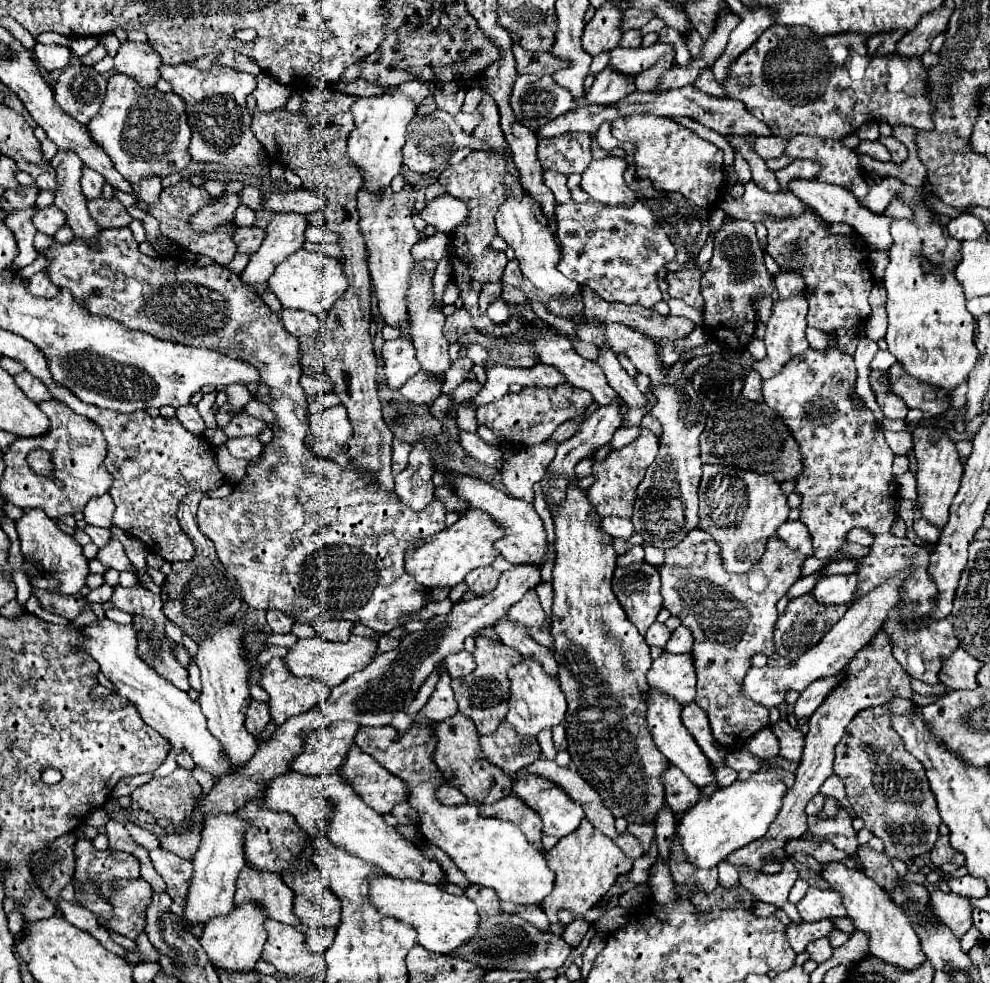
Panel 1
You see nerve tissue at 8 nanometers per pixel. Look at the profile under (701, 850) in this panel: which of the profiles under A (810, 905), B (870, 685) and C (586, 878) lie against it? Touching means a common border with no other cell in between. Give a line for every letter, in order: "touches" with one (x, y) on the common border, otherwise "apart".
A: apart
B: touches (766, 831)
C: apart

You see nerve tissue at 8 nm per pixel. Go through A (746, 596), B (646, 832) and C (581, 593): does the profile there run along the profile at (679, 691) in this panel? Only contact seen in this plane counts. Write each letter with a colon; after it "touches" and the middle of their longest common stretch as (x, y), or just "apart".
A: touches (695, 675)
B: apart
C: touches (646, 673)

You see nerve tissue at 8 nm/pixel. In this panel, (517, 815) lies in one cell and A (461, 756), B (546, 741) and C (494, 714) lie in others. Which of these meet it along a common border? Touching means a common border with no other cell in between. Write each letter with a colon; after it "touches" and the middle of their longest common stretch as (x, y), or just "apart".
A: touches (497, 800)
B: apart
C: apart

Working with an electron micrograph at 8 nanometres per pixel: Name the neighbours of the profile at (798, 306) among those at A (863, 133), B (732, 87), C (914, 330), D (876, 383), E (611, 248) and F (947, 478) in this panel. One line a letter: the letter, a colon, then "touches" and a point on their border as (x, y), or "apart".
A: apart
B: apart
C: apart
D: apart
E: apart
F: apart

